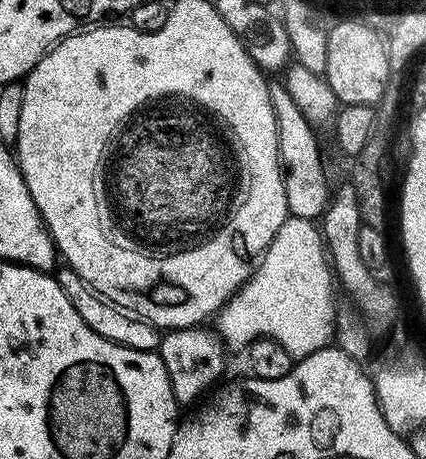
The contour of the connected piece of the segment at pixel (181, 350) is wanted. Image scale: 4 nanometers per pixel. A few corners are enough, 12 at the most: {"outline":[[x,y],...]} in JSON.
{"outline":[[206,326],[175,328],[156,351],[179,406],[223,379],[228,349]]}

